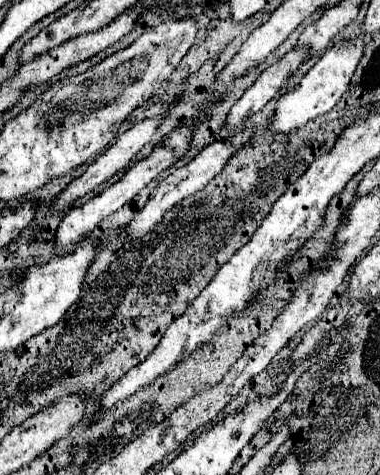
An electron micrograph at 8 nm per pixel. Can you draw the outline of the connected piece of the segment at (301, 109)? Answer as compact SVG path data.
M361 39L341 41L341 43L335 43L333 47L329 47L319 57L319 61L303 75L299 85L295 85L291 91L283 93L277 99L275 113L273 113L273 119L269 123L269 131L289 133L289 131L295 131L299 127L305 127L315 117L327 113L341 99L341 95L347 91L351 75L353 75L353 71L357 67L361 55L363 55L363 41Z

